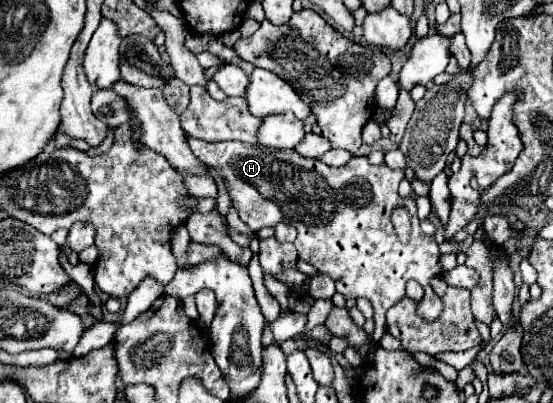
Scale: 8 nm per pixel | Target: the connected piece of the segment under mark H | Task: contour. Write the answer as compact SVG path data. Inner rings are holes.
M187 137L191 151L197 159L201 159L205 165L211 165L221 177L229 191L229 197L233 205L239 211L239 217L243 223L293 223L297 229L295 249L299 253L301 261L311 263L319 273L329 275L335 281L335 287L345 297L367 297L375 309L375 333L373 341L379 343L379 339L385 333L385 313L391 305L399 303L405 295L405 283L409 279L415 279L425 289L425 319L433 321L441 313L441 299L429 285L429 281L441 273L441 267L437 265L439 259L439 247L435 237L423 235L419 229L417 219L417 207L415 201L401 199L397 193L397 187L405 173L401 169L389 169L387 165L373 165L367 157L353 155L351 161L343 167L329 167L319 159L307 159L299 155L295 149L269 149L269 147L251 147L249 143L237 143L237 141L225 141L225 143L205 143L197 141L193 137ZM405 207L411 215L411 237L409 243L401 243L393 223L391 215L393 209Z

